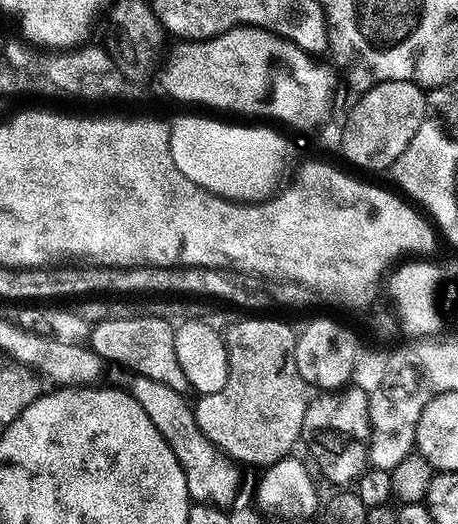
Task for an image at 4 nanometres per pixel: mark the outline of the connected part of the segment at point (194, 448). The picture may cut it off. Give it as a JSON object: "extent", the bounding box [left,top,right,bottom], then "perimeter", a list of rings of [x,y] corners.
{"extent":[128,377,242,507],"perimeter":[[[139,377],[129,378],[128,391],[144,407],[148,419],[156,426],[156,431],[164,435],[164,443],[172,447],[172,455],[180,463],[184,471],[184,479],[188,483],[188,495],[191,502],[206,502],[219,507],[230,507],[230,504],[238,497],[238,488],[242,485],[242,473],[239,462],[236,462],[229,454],[222,452],[214,446],[202,432],[198,430],[198,424],[194,418],[194,410],[188,404],[183,394],[172,391],[172,387],[164,387],[164,383],[156,383],[156,379]]]}

